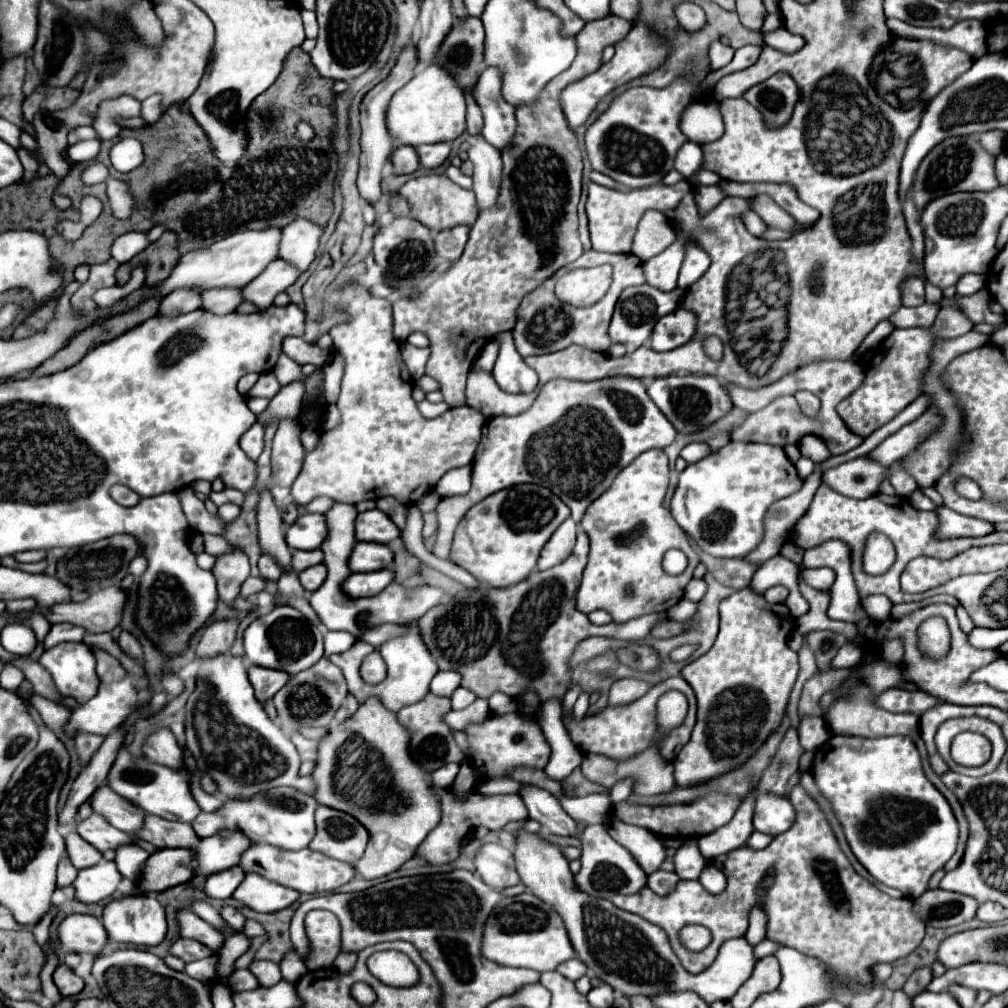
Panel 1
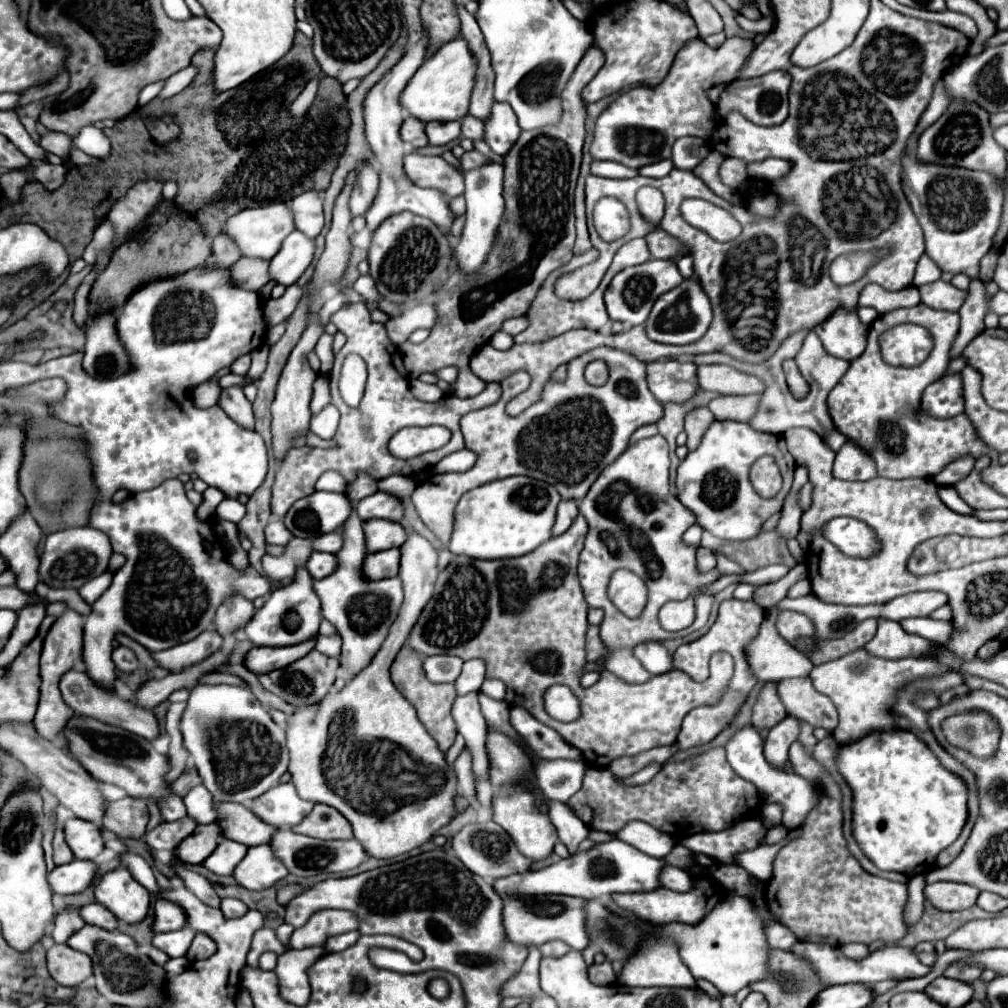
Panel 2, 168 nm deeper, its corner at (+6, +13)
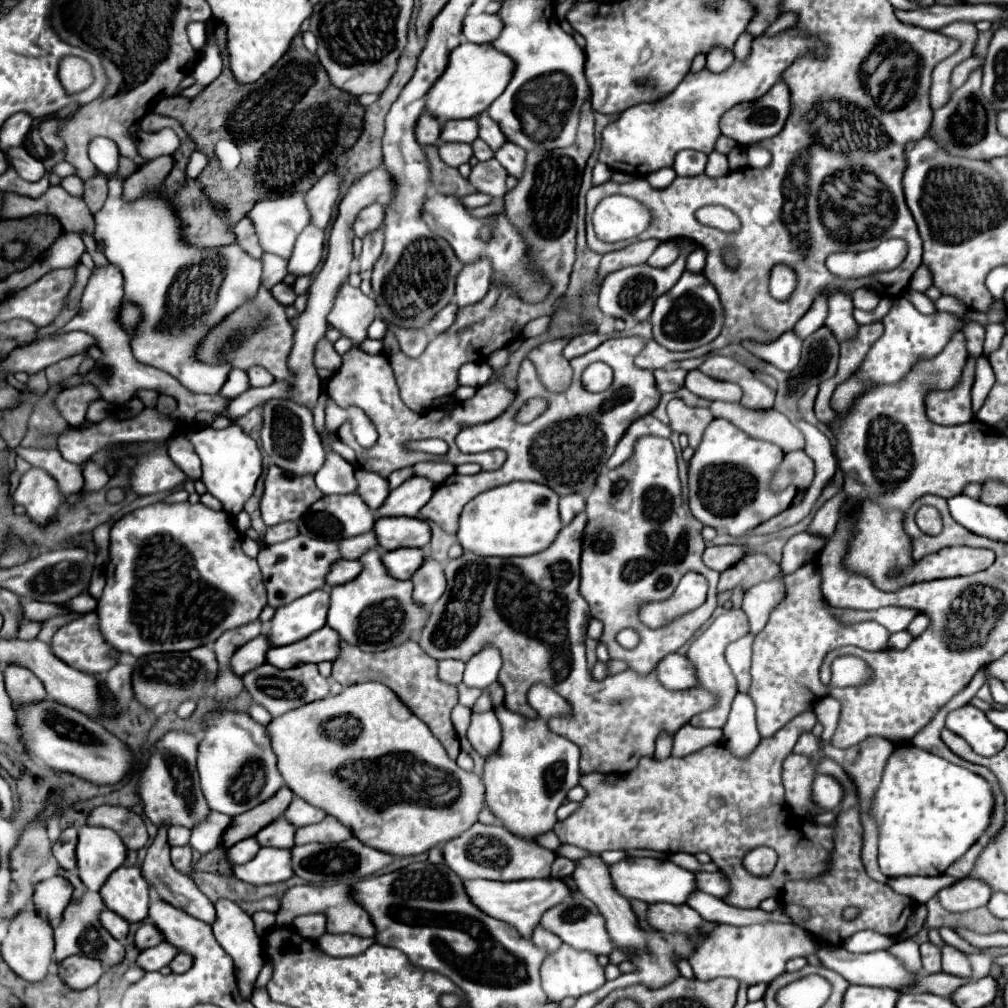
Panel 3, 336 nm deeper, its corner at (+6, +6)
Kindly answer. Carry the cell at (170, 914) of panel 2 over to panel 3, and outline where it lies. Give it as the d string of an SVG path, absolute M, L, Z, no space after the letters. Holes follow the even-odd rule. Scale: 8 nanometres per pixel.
M145 920L145 922L139 926L139 930L135 932L135 944L137 944L139 950L145 950L145 948L151 948L151 946L161 944L161 940L163 940L161 936L163 936L163 934L159 932L159 928L155 928L151 920Z

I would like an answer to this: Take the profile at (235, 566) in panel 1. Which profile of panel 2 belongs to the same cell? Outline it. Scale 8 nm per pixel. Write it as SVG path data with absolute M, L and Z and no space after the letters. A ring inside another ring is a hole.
M233 597L233 599L225 601L225 605L221 605L217 609L217 615L215 615L217 633L221 637L233 635L233 631L245 627L247 621L253 619L253 613L255 613L253 603L243 599L243 597Z

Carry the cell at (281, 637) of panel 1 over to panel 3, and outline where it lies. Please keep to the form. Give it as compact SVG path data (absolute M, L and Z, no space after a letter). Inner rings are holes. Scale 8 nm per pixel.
M313 590L291 604L279 606L267 632L271 646L287 646L325 626L329 608L329 592Z

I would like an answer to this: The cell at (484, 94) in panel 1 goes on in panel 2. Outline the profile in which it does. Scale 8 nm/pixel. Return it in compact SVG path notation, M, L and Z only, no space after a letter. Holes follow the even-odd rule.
M495 103L489 121L485 123L485 141L495 155L505 155L511 145L521 135L521 127L517 125L517 117L513 117L513 109L505 103Z

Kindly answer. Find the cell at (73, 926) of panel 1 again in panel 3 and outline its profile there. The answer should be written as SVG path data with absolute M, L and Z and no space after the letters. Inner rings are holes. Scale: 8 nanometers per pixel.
M101 910L99 918L101 918L103 928L105 928L109 934L113 934L117 940L123 940L123 938L127 936L127 932L129 932L129 922L123 920L121 916L117 916L115 912L111 912L111 910Z

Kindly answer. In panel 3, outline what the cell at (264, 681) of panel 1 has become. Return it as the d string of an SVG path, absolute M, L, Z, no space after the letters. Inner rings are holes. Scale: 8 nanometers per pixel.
M325 626L295 644L269 648L265 662L273 664L279 670L287 670L307 662L319 664L321 660L333 660L337 658L337 652L339 652L339 636L329 626Z

